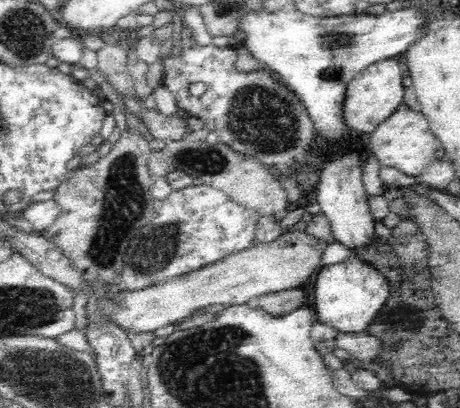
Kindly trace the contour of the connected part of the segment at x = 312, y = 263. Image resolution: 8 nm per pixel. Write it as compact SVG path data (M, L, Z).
M303 231L283 233L277 241L269 245L255 243L245 253L233 255L225 261L219 261L217 265L191 273L189 277L169 281L167 285L145 289L139 293L115 293L113 301L109 303L111 311L107 315L117 321L125 331L147 335L167 325L179 325L181 321L185 321L185 317L191 315L191 311L209 305L217 305L219 309L245 307L259 297L299 289L301 285L305 285L311 273L315 273L315 269L321 265L321 255L325 247L327 245L317 245L311 237L303 235Z

